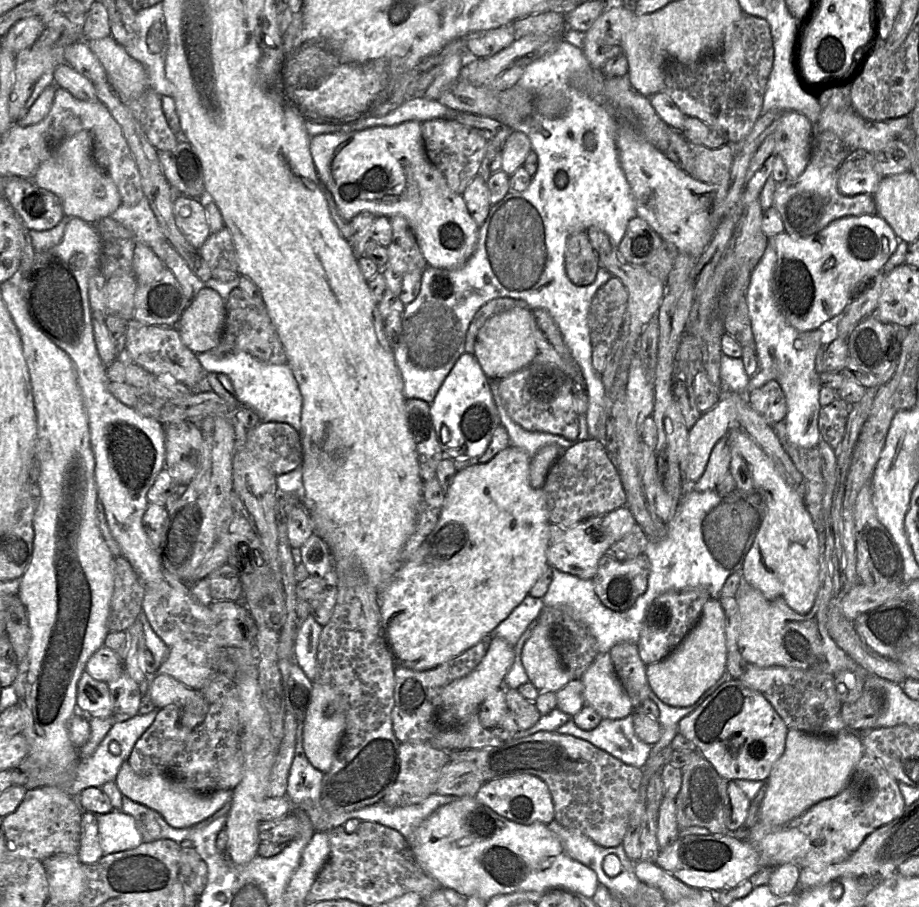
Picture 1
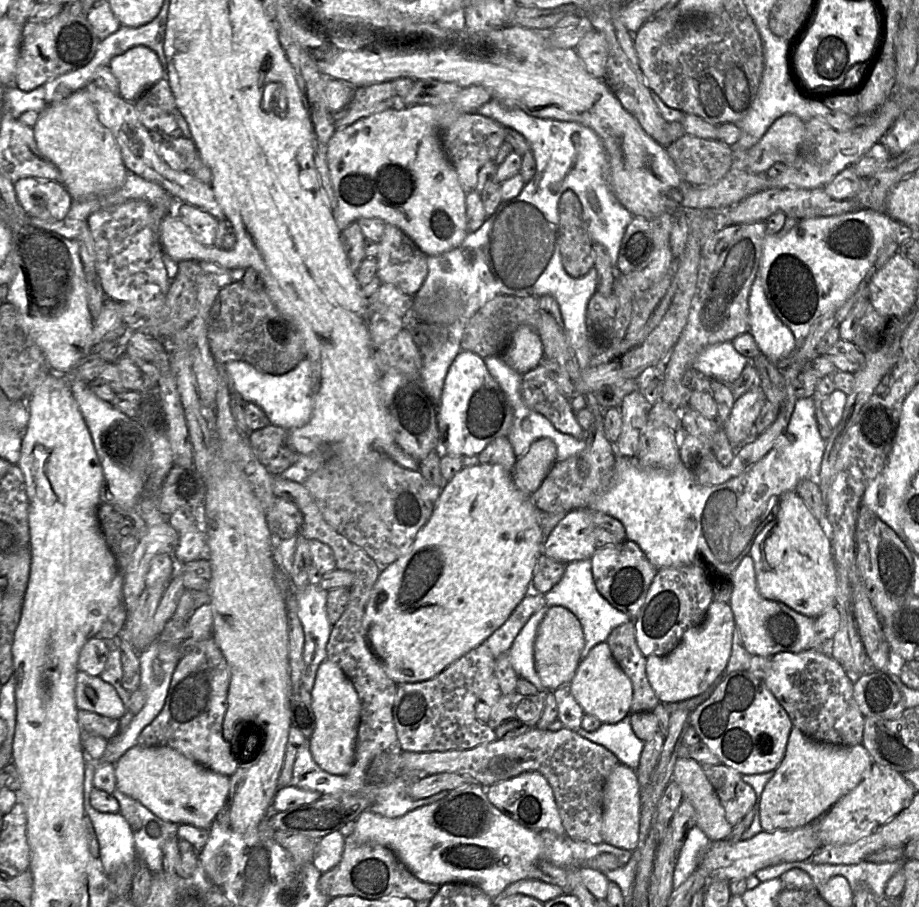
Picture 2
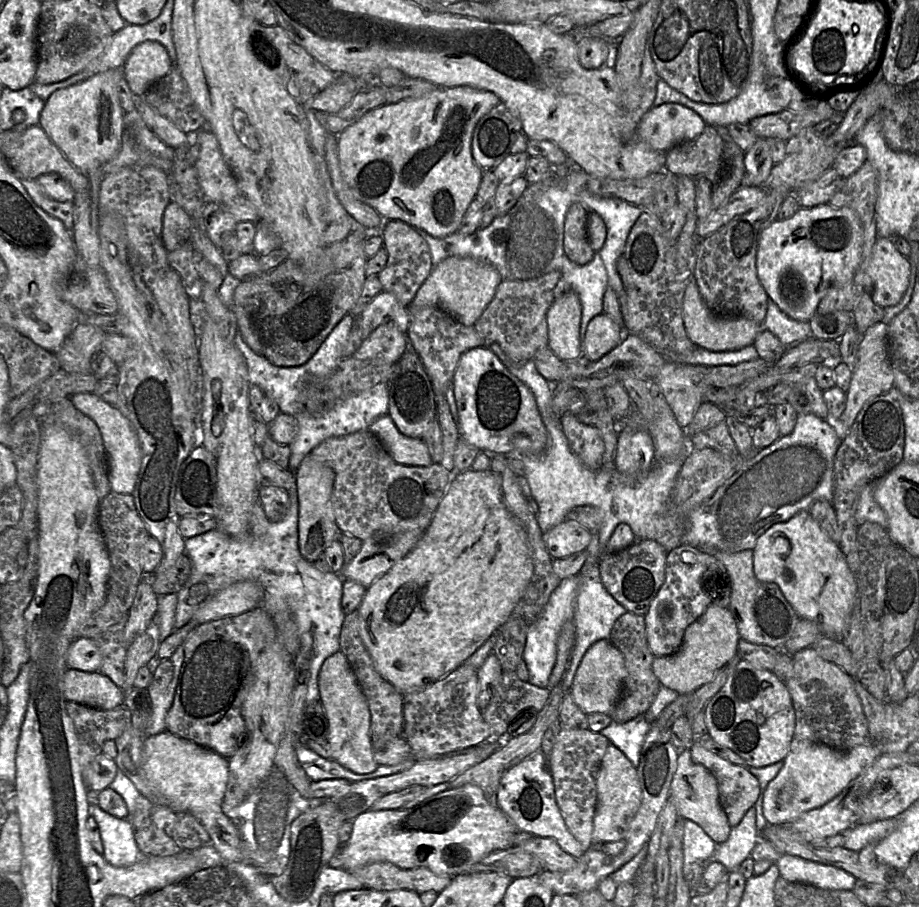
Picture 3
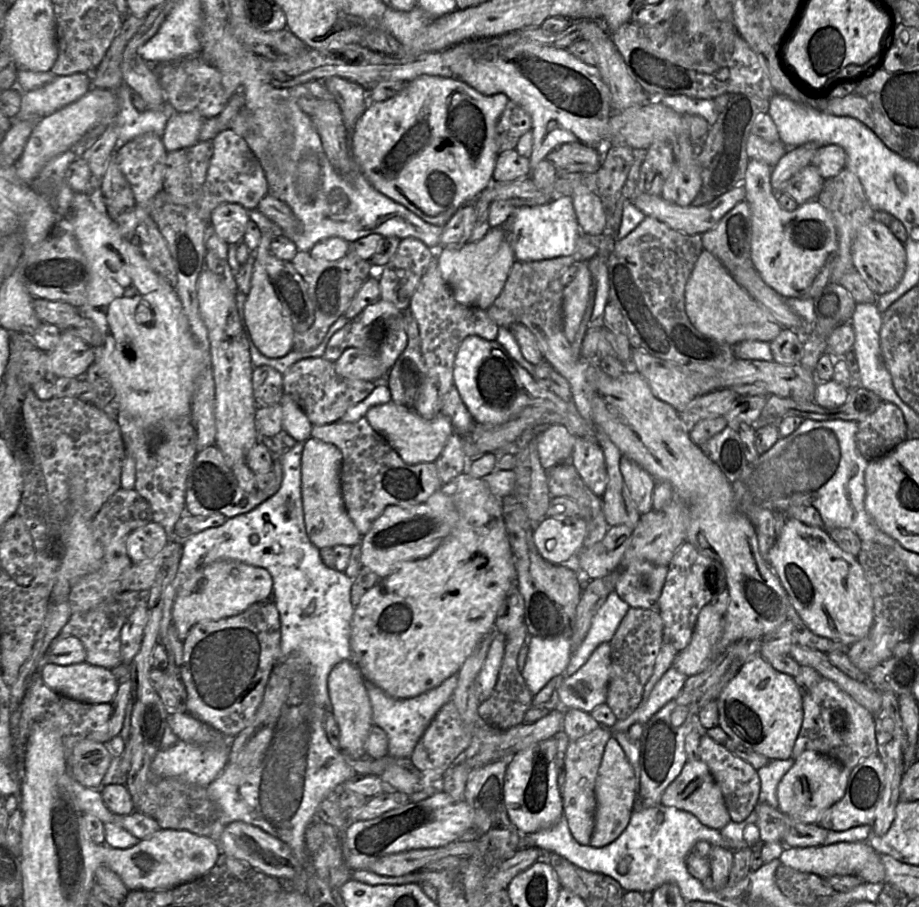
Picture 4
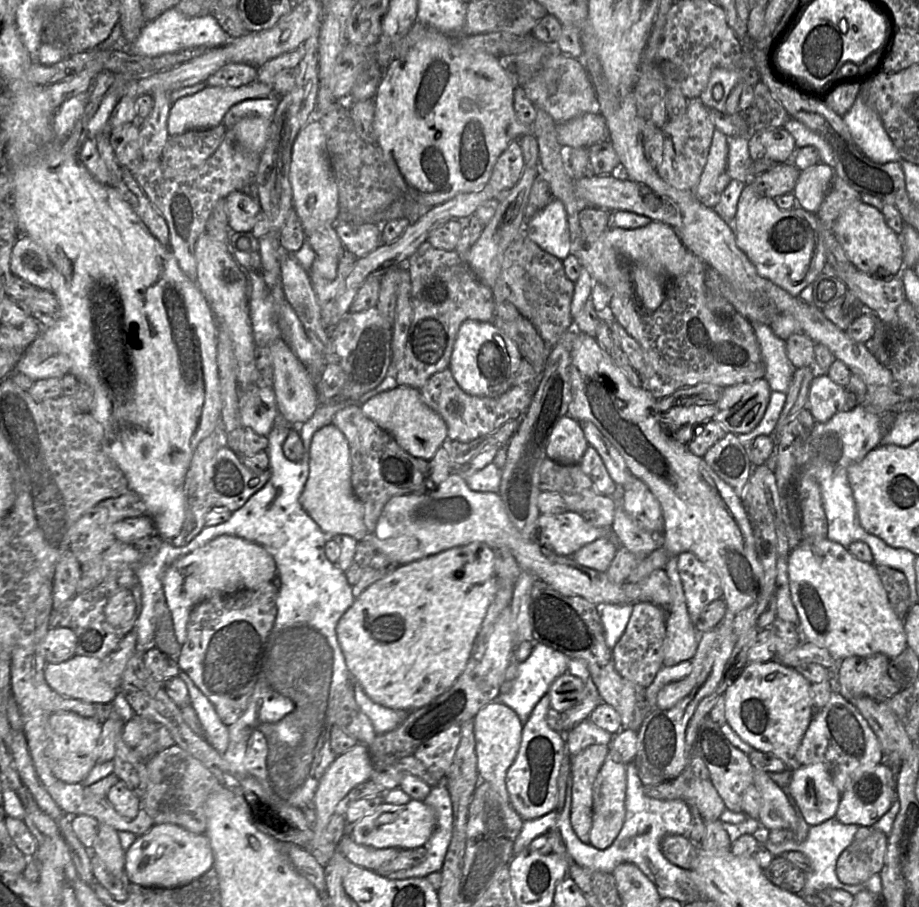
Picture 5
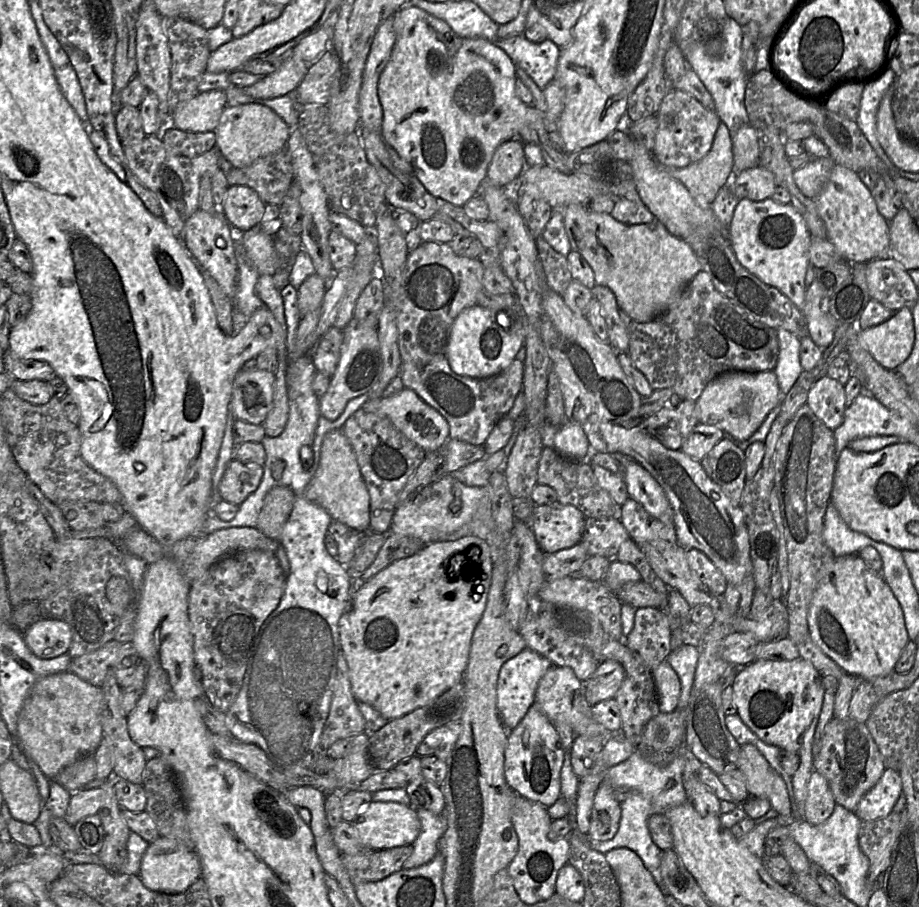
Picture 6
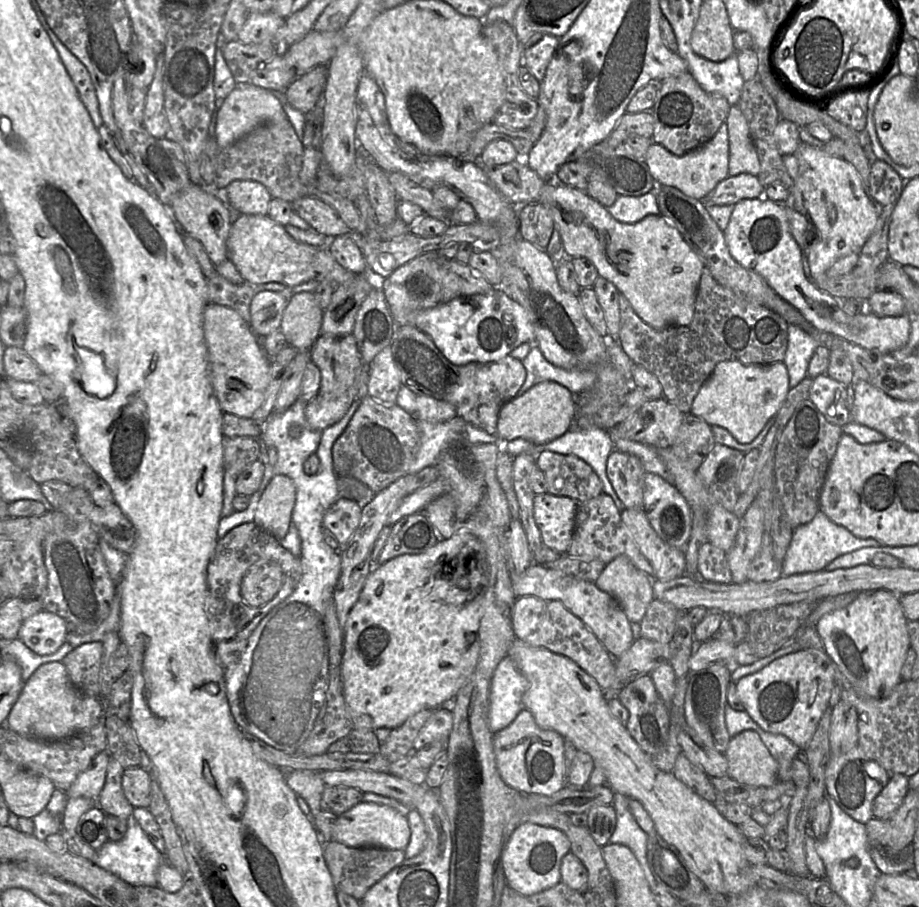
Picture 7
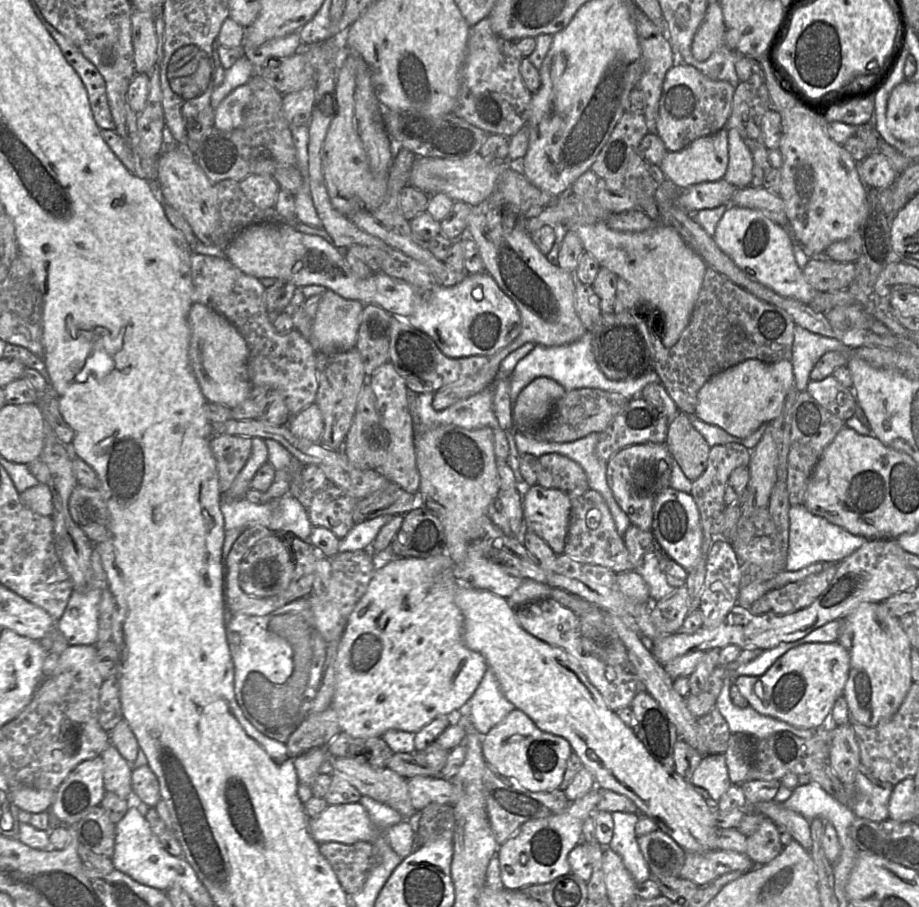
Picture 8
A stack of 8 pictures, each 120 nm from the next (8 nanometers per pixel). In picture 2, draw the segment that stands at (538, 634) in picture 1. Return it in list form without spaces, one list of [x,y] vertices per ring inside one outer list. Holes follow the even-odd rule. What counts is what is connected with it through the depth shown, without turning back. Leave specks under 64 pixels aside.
[[[550,607],[538,628],[534,643],[535,669],[546,690],[553,692],[571,682],[581,662],[584,646],[584,633],[577,617],[564,607]]]

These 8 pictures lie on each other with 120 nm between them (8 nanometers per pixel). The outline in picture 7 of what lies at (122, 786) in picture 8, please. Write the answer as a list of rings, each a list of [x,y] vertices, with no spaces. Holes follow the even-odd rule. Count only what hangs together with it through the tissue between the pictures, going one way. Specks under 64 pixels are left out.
[[[110,756],[106,781],[97,799],[97,805],[106,815],[130,820],[134,810],[123,792],[122,777],[124,771],[122,765]]]

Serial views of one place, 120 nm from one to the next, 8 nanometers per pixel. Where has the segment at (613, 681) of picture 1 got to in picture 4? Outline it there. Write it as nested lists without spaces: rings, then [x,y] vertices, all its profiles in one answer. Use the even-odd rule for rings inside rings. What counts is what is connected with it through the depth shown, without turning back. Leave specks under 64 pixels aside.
[[[600,644],[587,662],[573,675],[564,676],[556,687],[559,705],[562,709],[578,709],[590,713],[596,706],[606,702],[608,680],[610,675],[610,644]]]

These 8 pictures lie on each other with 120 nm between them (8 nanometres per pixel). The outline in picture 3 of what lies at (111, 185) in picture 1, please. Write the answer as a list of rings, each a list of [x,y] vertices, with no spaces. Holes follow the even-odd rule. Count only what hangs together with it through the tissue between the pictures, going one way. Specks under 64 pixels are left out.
[[[122,67],[113,68],[54,92],[44,103],[38,125],[80,172],[90,175],[112,160],[122,144],[123,110],[118,82]]]

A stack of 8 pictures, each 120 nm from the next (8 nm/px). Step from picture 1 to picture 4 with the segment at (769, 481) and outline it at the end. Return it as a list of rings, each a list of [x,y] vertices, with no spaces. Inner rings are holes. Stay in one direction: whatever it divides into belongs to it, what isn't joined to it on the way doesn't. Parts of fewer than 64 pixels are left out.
[[[788,517],[768,553],[767,564],[779,578],[801,620],[814,634],[845,646],[853,645],[868,634],[873,623],[873,599],[863,568],[854,556],[838,547],[825,529],[807,526]]]

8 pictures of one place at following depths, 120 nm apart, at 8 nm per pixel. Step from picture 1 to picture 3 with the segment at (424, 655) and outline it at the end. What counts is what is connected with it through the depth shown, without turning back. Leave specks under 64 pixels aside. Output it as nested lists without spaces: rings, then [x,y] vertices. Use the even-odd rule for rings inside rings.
[[[472,469],[453,472],[446,494],[416,546],[367,589],[358,609],[360,637],[379,674],[402,695],[423,691],[462,665],[508,620],[524,595],[532,575],[533,560],[526,531],[506,508],[501,486],[493,472]]]

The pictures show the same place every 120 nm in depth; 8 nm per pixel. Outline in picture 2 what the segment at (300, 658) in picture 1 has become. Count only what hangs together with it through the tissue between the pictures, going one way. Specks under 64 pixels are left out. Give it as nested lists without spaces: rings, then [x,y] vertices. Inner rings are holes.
[[[308,583],[301,589],[295,589],[295,595],[299,607],[299,618],[305,637],[302,685],[311,694],[318,668],[327,657],[326,647],[333,627],[328,620],[326,610],[328,591],[322,589],[319,584]]]

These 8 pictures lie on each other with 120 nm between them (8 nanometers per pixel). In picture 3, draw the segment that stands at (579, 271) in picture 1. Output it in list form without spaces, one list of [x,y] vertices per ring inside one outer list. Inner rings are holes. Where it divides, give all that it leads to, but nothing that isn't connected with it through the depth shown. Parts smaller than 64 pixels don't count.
[[[573,203],[564,220],[564,251],[572,262],[585,265],[594,256],[587,234],[588,210],[583,203]]]

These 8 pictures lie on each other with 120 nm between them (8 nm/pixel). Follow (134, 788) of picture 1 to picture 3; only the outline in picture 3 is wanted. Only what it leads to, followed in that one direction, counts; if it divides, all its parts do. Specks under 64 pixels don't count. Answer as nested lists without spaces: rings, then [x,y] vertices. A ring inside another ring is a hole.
[[[164,731],[143,742],[143,769],[147,778],[168,800],[168,807],[195,817],[211,838],[211,845],[226,863],[241,863],[242,843],[238,829],[222,812],[228,783],[228,759],[192,741]]]

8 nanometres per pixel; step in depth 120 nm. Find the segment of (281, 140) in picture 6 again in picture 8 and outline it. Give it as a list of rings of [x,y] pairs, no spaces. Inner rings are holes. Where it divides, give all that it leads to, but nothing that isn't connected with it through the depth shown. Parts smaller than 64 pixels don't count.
[[[247,83],[232,90],[214,111],[214,127],[221,131],[231,131],[239,127],[251,95]]]

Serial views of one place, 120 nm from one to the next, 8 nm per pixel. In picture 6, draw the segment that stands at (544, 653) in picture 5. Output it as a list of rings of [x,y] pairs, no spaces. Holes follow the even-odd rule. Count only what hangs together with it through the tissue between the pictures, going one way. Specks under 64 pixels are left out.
[[[530,649],[523,650],[503,664],[498,676],[496,706],[500,720],[507,730],[513,729],[535,702],[539,681],[551,666],[548,659]]]

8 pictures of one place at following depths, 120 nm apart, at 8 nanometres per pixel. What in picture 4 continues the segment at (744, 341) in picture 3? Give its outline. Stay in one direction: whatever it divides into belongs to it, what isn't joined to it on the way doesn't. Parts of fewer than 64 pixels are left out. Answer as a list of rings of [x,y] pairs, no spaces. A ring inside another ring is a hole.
[[[703,250],[686,284],[685,310],[693,326],[705,336],[735,346],[743,341],[770,343],[783,327],[773,320],[710,252]]]

